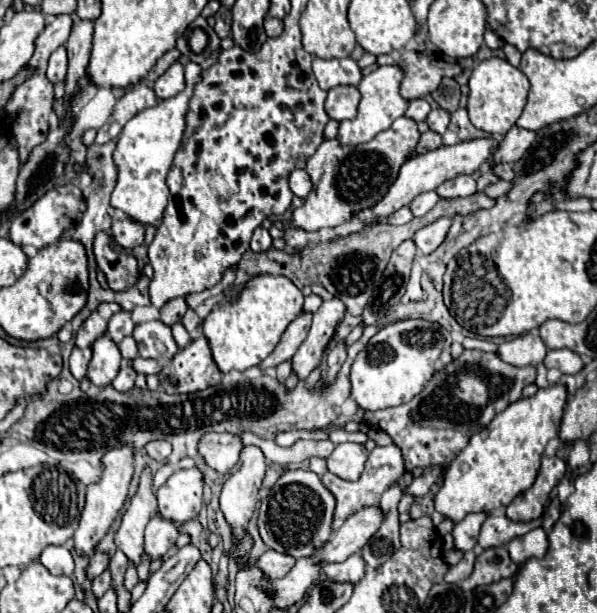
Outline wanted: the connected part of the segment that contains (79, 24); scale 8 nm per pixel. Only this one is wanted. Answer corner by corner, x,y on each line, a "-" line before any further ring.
74,17
74,25
72,25
72,33
66,41
66,49
68,49
68,75
66,75
66,95
72,95
76,89
76,83
84,77
84,69
88,67
88,53
92,49
92,21
90,19
80,19

